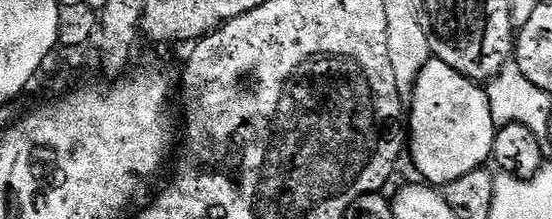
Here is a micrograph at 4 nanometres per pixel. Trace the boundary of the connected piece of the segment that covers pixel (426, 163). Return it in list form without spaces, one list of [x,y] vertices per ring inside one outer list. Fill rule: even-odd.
[[[431,59],[420,70],[414,83],[414,95],[408,101],[408,156],[414,159],[414,168],[421,179],[431,186],[445,186],[464,178],[472,170],[483,167],[491,159],[494,150],[496,125],[492,122],[492,110],[488,106],[485,87],[467,80],[464,74],[452,70],[444,62]]]

